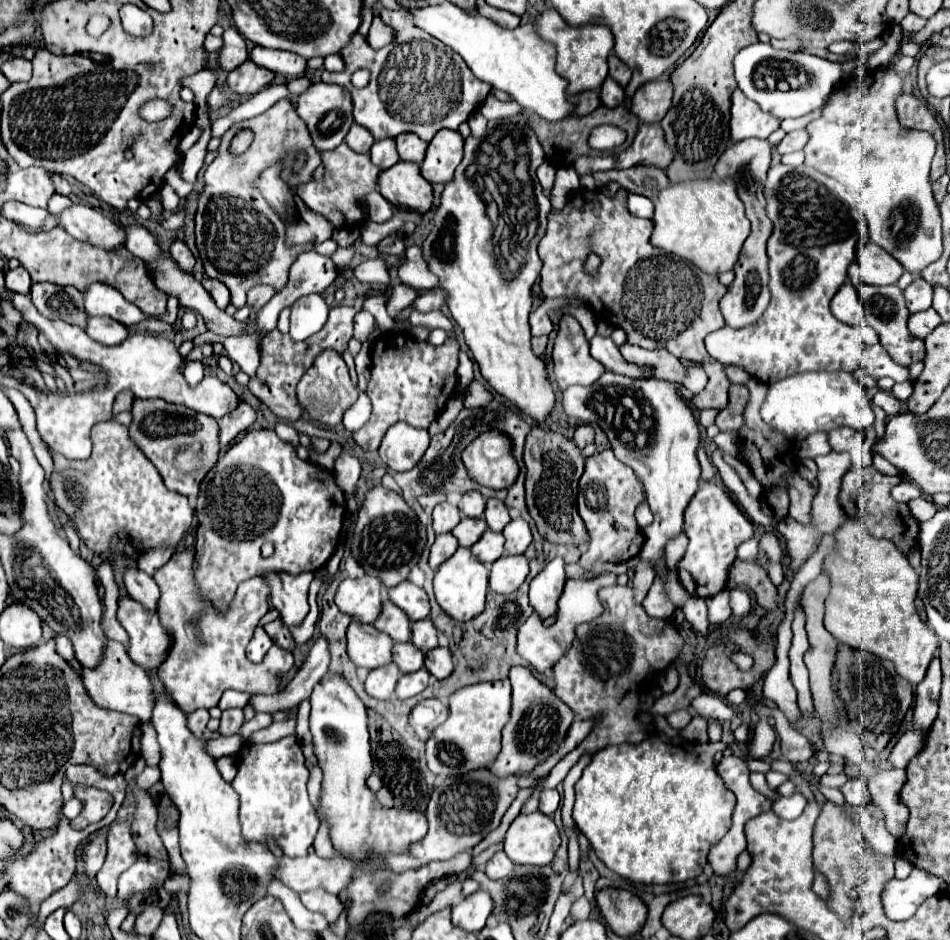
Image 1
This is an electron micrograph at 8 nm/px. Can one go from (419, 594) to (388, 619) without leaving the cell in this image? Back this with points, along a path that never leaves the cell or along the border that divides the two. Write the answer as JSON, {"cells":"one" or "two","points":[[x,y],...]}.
{"cells":"two","points":[[388,589],[389,600],[391,600],[391,602],[395,606],[401,608],[401,610],[405,612],[407,618],[412,623]]}

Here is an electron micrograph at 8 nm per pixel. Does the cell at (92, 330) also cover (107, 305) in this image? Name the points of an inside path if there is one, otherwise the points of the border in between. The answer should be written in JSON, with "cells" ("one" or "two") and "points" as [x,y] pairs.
{"cells":"two","points":[[88,317],[108,316],[109,318],[112,318],[113,320],[116,320],[117,322],[120,322],[121,324],[124,324],[125,326],[131,328]]}

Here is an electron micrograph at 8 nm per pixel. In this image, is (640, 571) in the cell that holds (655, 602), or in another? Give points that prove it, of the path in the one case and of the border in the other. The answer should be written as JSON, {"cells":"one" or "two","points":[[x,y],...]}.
{"cells":"two","points":[[642,605],[643,600],[647,597],[647,594],[649,593],[649,590],[651,589],[651,586],[653,585],[655,578]]}

